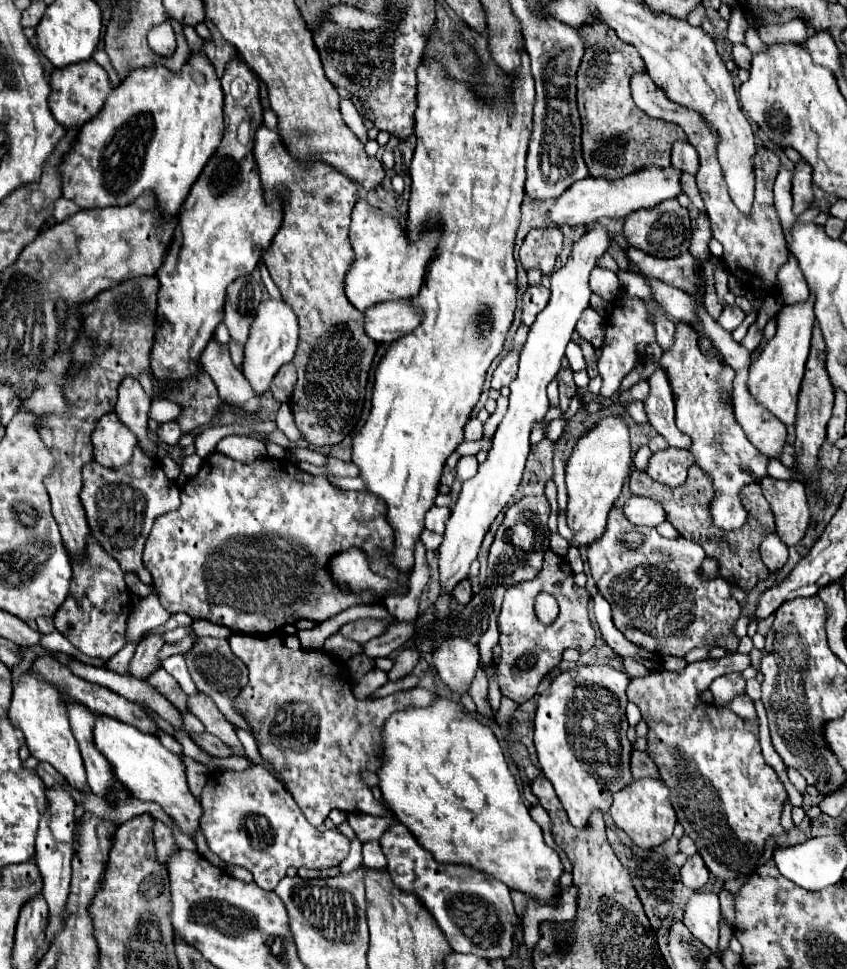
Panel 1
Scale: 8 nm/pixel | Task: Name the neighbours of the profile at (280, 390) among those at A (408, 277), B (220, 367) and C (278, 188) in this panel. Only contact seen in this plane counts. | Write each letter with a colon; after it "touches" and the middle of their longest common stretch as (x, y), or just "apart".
A: apart
B: apart
C: touches (295, 382)

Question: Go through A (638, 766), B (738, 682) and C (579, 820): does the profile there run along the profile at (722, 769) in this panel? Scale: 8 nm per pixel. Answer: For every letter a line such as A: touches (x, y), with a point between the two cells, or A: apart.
A: touches (654, 762)
B: touches (722, 675)
C: touches (626, 689)

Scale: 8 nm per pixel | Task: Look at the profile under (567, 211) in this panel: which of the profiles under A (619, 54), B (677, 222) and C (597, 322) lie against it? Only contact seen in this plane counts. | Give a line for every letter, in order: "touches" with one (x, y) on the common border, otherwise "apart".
A: touches (629, 173)
B: touches (649, 207)
C: apart

